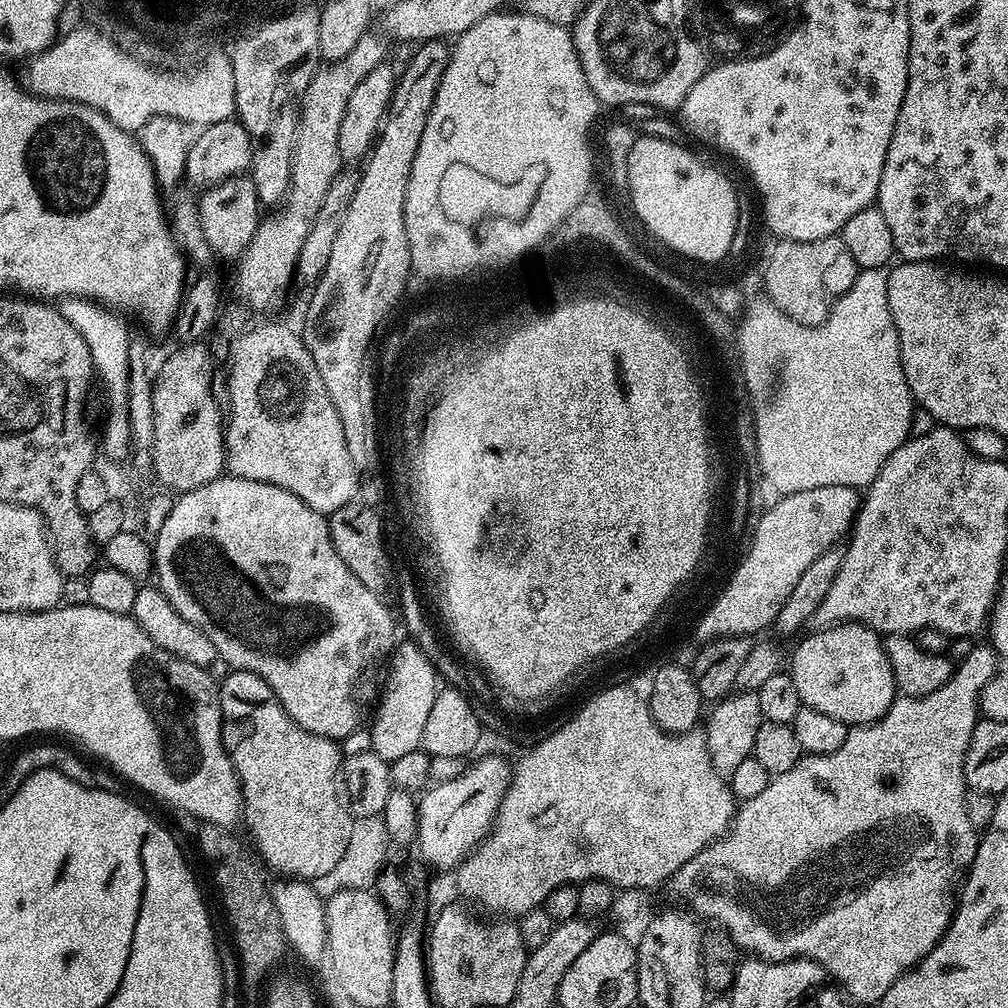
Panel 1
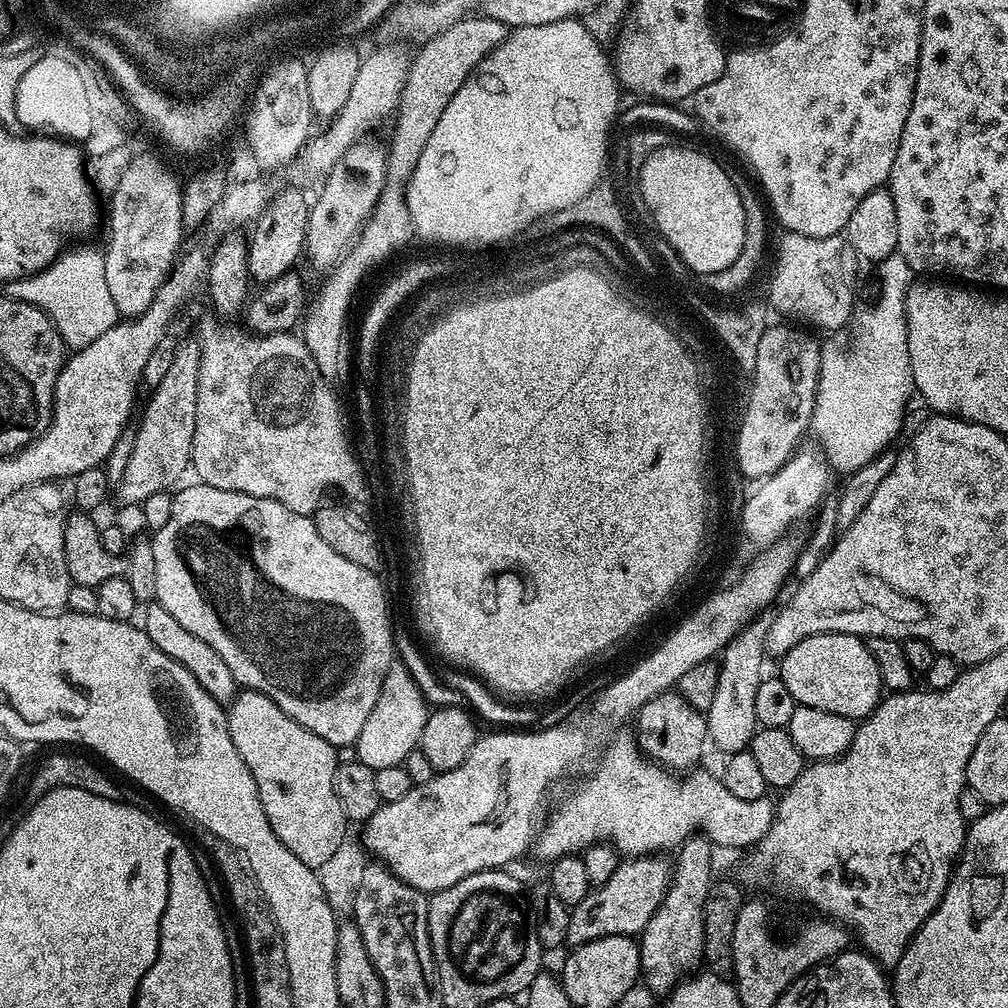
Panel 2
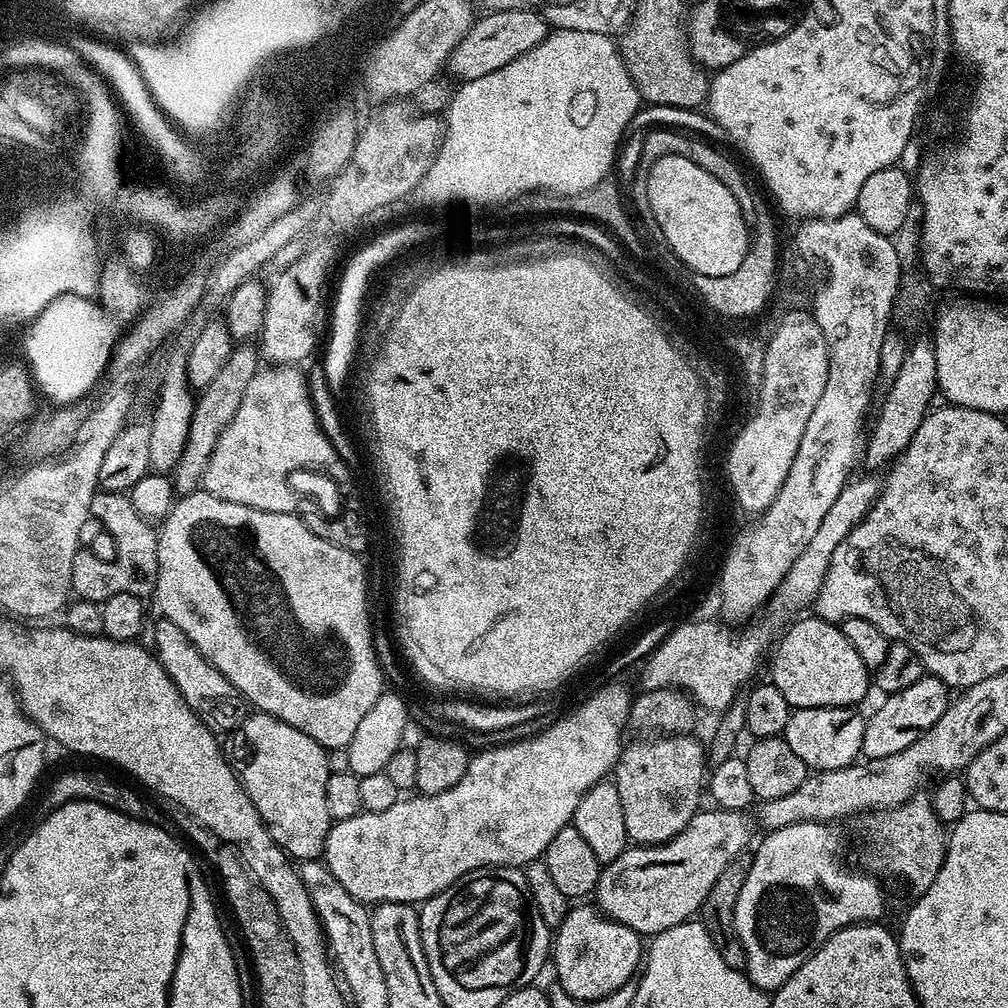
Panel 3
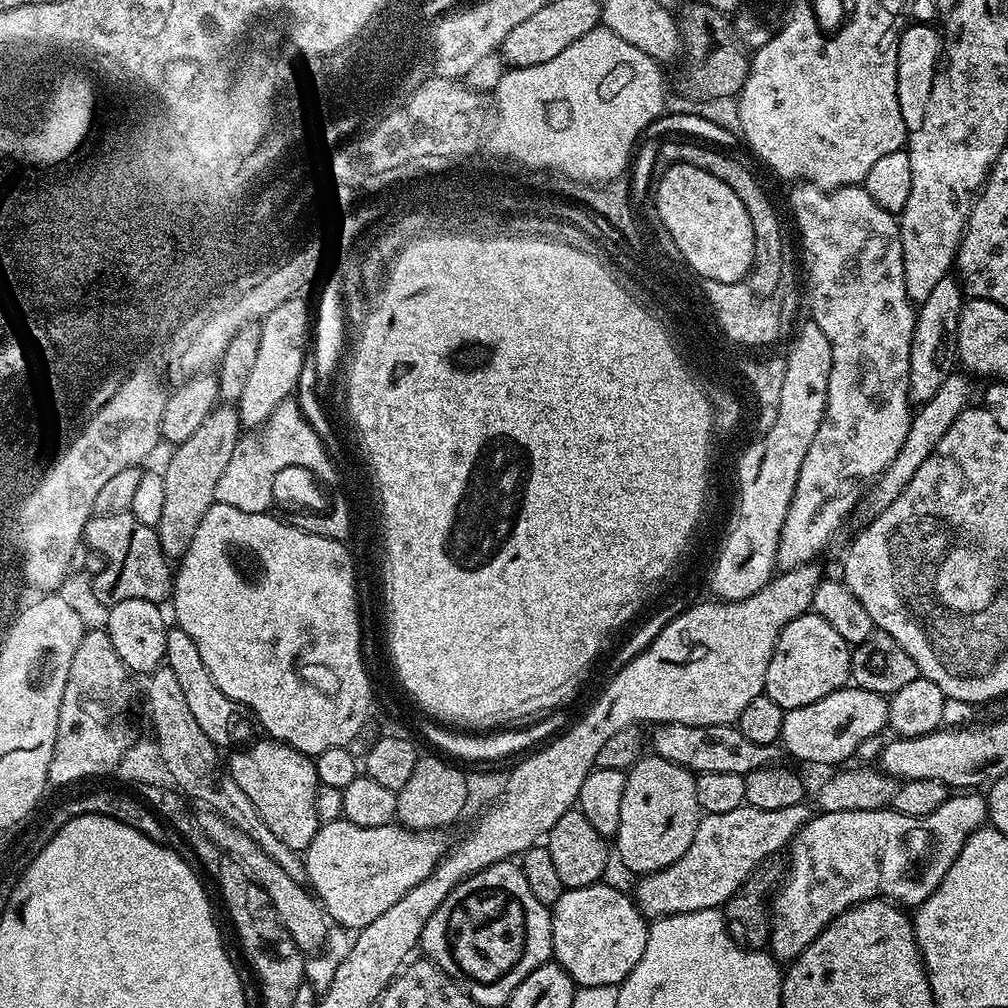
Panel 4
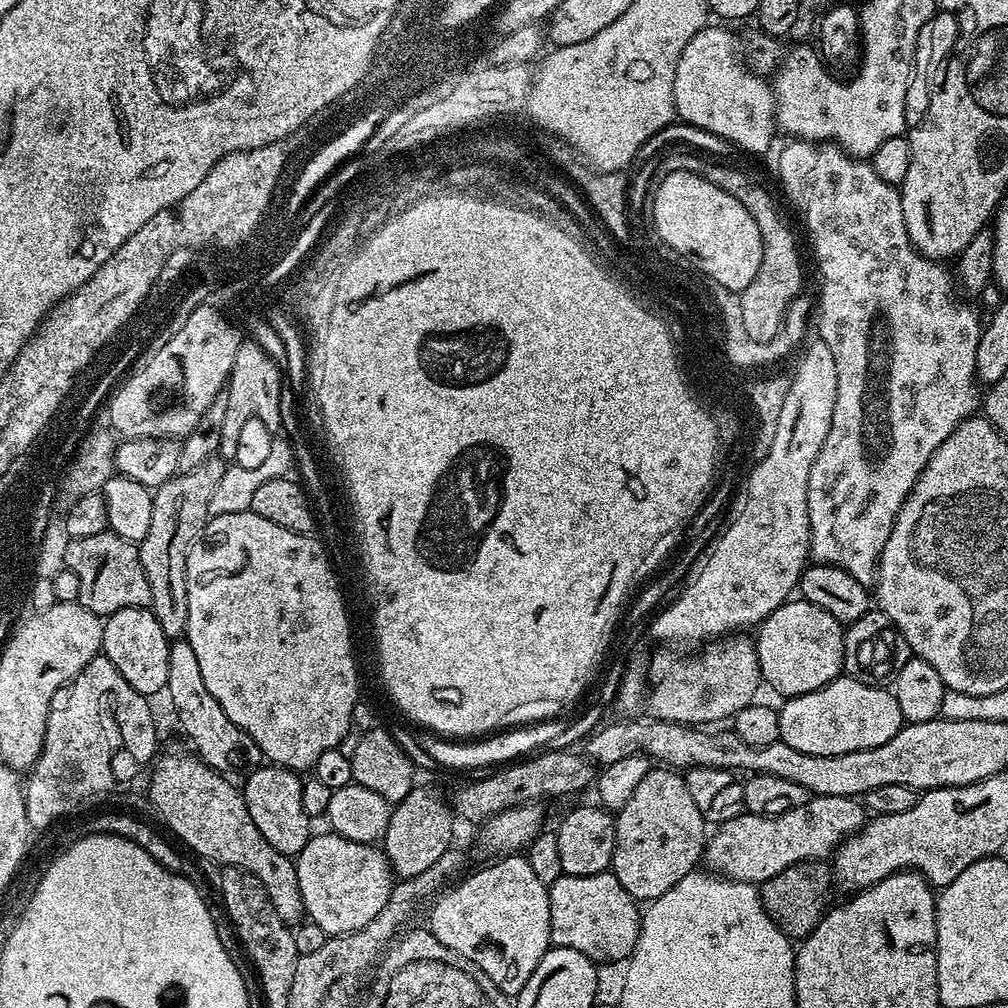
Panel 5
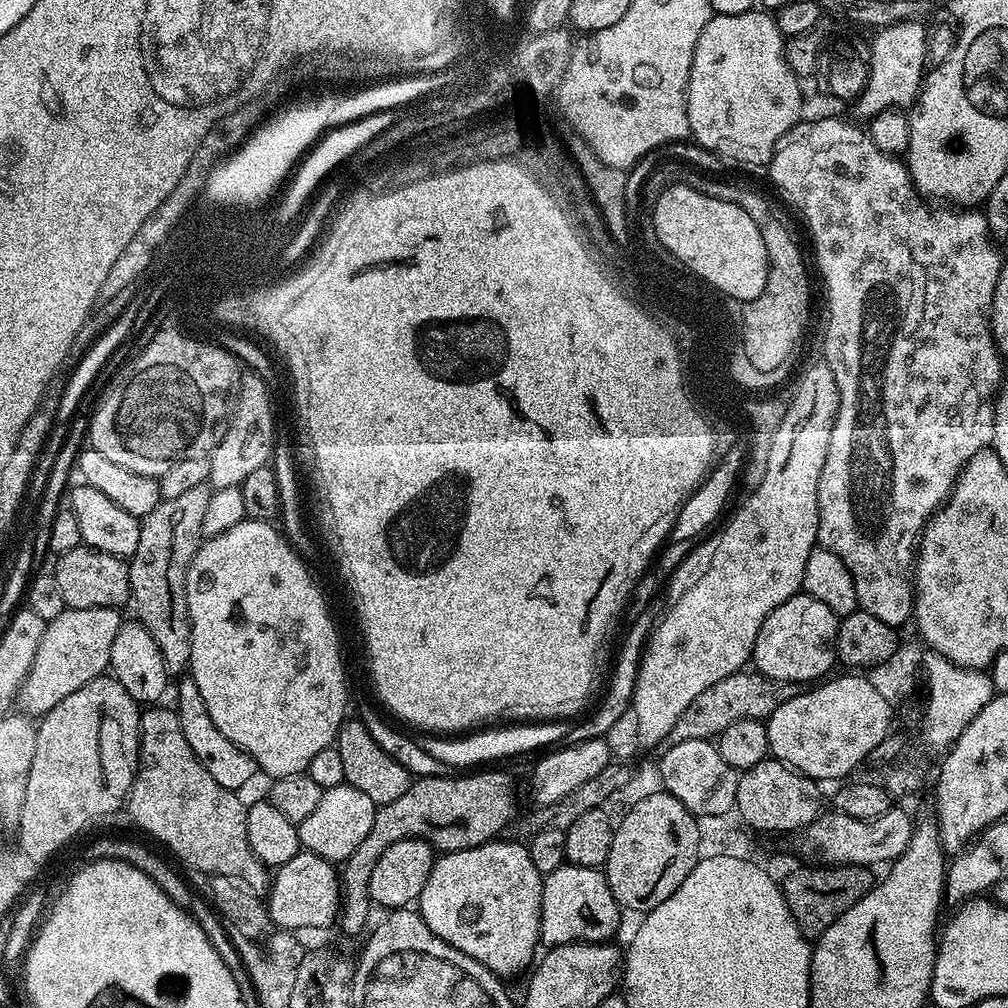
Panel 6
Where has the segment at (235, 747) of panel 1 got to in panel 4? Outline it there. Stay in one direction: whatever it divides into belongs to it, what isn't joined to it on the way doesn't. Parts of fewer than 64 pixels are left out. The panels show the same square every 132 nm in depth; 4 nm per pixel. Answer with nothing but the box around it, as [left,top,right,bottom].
[226,739,321,853]

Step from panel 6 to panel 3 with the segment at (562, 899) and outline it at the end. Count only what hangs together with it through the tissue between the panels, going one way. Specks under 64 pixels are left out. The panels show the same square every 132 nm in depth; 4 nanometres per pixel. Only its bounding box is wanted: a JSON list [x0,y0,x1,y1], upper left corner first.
[550,903,646,1001]

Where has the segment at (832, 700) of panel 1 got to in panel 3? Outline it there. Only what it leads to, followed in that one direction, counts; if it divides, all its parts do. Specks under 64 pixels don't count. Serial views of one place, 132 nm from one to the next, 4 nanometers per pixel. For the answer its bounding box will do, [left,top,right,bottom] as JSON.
[770,614,870,710]

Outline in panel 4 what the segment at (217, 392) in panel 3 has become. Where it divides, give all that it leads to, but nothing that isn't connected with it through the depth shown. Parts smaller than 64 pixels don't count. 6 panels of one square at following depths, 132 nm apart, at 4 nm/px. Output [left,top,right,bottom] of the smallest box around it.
[156,402,242,561]

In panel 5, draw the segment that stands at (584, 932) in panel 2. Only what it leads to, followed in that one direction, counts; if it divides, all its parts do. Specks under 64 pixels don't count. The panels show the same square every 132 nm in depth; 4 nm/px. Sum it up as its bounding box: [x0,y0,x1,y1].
[704,796,866,885]

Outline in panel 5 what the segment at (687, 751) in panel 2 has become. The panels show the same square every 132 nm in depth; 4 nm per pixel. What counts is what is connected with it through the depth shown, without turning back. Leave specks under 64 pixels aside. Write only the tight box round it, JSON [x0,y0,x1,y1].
[610,766,706,902]

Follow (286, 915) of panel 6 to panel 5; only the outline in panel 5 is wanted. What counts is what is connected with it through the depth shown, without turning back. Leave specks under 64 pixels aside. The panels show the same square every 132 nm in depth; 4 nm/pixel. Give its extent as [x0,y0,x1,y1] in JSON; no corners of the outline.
[294,830,394,936]

